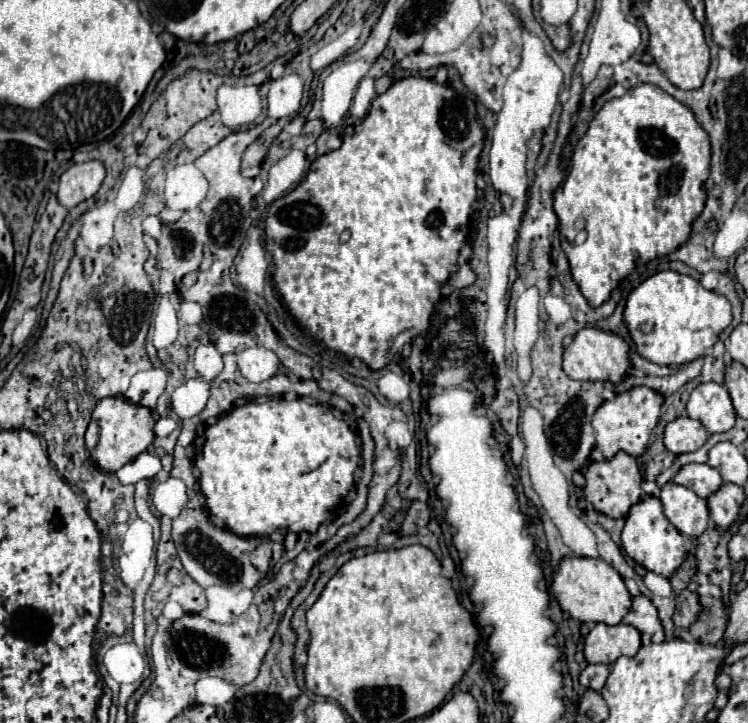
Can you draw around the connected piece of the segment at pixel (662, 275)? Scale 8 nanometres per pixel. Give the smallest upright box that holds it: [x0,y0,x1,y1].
[624,270,732,366]

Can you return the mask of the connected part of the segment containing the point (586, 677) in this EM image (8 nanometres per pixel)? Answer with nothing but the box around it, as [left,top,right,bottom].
[580,664,610,692]

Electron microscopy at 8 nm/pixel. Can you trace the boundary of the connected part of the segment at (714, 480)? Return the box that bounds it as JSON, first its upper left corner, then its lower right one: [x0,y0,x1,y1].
[674,464,722,498]

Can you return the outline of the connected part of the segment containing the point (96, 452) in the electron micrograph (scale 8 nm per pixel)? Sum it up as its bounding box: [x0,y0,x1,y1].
[84,396,154,472]

